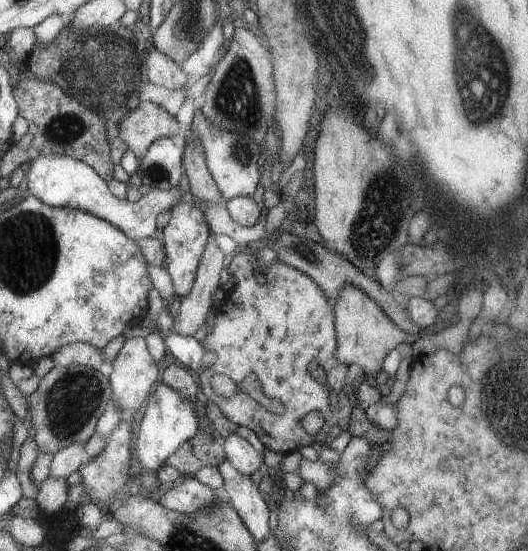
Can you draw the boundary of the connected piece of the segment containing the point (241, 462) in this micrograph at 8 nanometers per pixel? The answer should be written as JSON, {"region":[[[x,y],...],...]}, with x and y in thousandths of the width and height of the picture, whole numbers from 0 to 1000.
{"region":[[[449,788],[432,789],[422,797],[422,820],[426,833],[466,862],[473,862],[496,840],[496,826]]]}

